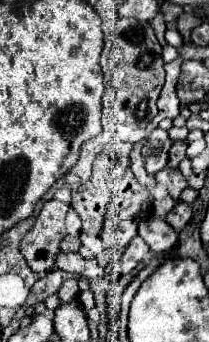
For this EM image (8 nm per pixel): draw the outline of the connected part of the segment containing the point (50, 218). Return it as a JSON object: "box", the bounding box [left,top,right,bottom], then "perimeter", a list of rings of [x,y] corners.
{"box":[19,200,69,274],"perimeter":[[[47,200],[31,228],[19,244],[19,250],[33,272],[45,274],[53,268],[55,254],[59,250],[59,242],[67,234],[65,230],[65,214],[69,206],[59,200]]]}

